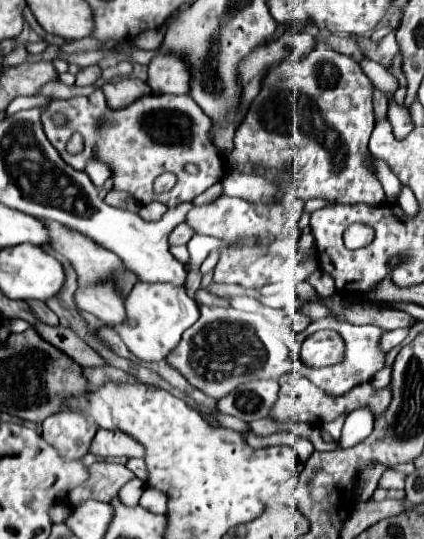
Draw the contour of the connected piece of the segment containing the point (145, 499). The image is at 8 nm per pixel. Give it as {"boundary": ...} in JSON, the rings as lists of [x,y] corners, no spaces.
{"boundary":[[[146,487],[144,495],[140,497],[140,505],[152,513],[166,513],[166,503],[168,503],[168,497],[158,491],[158,489],[152,489],[152,487]]]}

